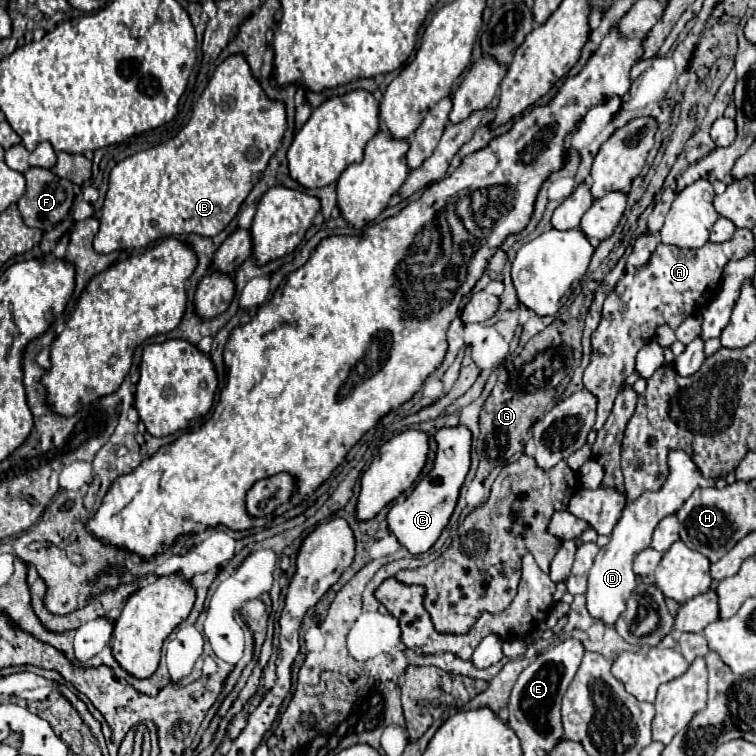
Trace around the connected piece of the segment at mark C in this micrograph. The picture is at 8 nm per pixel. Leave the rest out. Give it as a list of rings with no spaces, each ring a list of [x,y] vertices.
[[[465,426],[441,428],[435,434],[435,440],[437,440],[437,454],[431,474],[423,478],[403,502],[395,502],[387,514],[389,530],[395,534],[399,544],[403,544],[411,554],[427,552],[437,542],[439,534],[447,526],[457,506],[459,490],[471,466],[471,432]]]

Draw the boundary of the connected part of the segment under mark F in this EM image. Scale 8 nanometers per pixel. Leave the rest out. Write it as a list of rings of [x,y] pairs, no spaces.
[[[29,168],[25,180],[27,192],[17,206],[27,226],[45,232],[67,218],[75,200],[75,188],[69,180],[57,178],[47,168]]]

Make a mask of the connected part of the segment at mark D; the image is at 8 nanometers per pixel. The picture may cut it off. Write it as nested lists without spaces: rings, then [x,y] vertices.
[[[669,452],[669,478],[657,492],[643,492],[637,500],[629,504],[629,508],[623,510],[621,520],[617,522],[611,542],[603,546],[595,558],[595,564],[589,572],[589,584],[587,584],[587,610],[591,618],[601,620],[607,626],[615,626],[617,618],[625,612],[625,602],[629,600],[629,594],[637,586],[637,576],[633,574],[633,560],[635,556],[645,550],[651,544],[651,536],[655,526],[661,518],[677,512],[683,502],[697,490],[697,488],[714,487],[715,480],[705,479],[697,466],[691,462],[691,458],[685,452]]]

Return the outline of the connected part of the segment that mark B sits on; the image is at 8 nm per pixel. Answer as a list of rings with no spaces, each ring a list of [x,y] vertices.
[[[243,54],[229,56],[217,66],[213,78],[193,108],[191,120],[175,138],[167,140],[167,144],[141,150],[121,160],[111,170],[105,204],[101,208],[99,232],[93,240],[95,252],[109,254],[115,250],[139,250],[161,238],[181,234],[217,236],[235,218],[239,206],[263,176],[269,158],[281,144],[285,128],[285,104],[271,102],[265,96],[259,82],[251,76]]]

